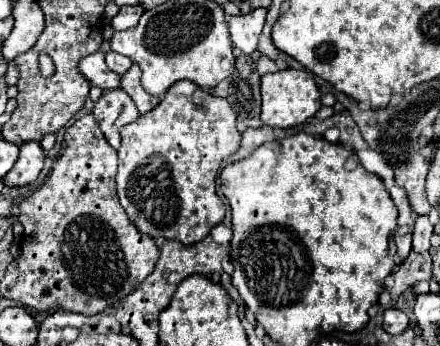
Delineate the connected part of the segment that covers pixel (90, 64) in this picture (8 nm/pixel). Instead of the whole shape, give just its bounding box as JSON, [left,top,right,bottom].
[80,51,120,91]

